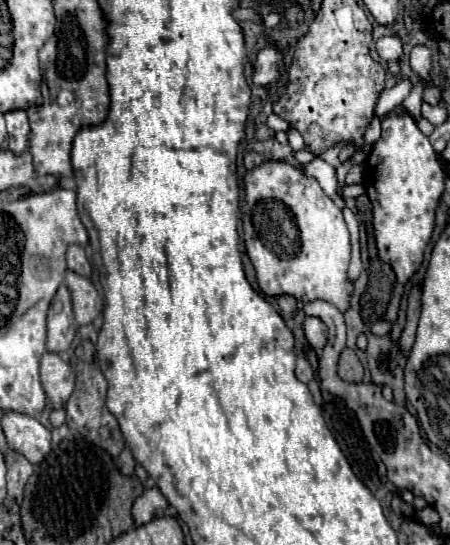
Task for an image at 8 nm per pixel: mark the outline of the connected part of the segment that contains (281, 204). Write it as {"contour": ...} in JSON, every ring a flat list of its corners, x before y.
{"contour":[[277,159,263,161,261,165,245,173,243,185,245,185,245,203,247,203,243,213,245,247,257,271,259,289,267,297,291,295,301,303,323,299,335,305,341,313,345,313,351,305,353,281,347,277,347,267,351,261,351,243,341,209,325,195,317,179,305,175,301,169,297,169,287,161,277,161]]}

